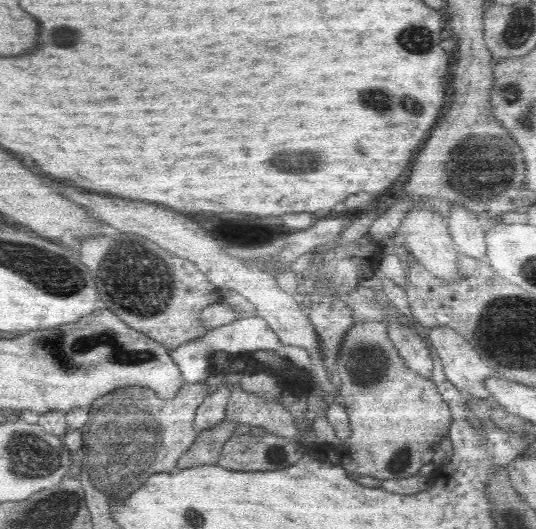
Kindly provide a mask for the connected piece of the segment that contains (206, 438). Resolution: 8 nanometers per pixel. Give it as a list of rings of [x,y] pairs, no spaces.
[[[225,417],[210,431],[204,431],[204,433],[197,435],[195,442],[180,456],[175,470],[216,464],[221,449],[227,439],[234,436],[234,430],[238,426],[239,424],[236,421],[229,421]]]

